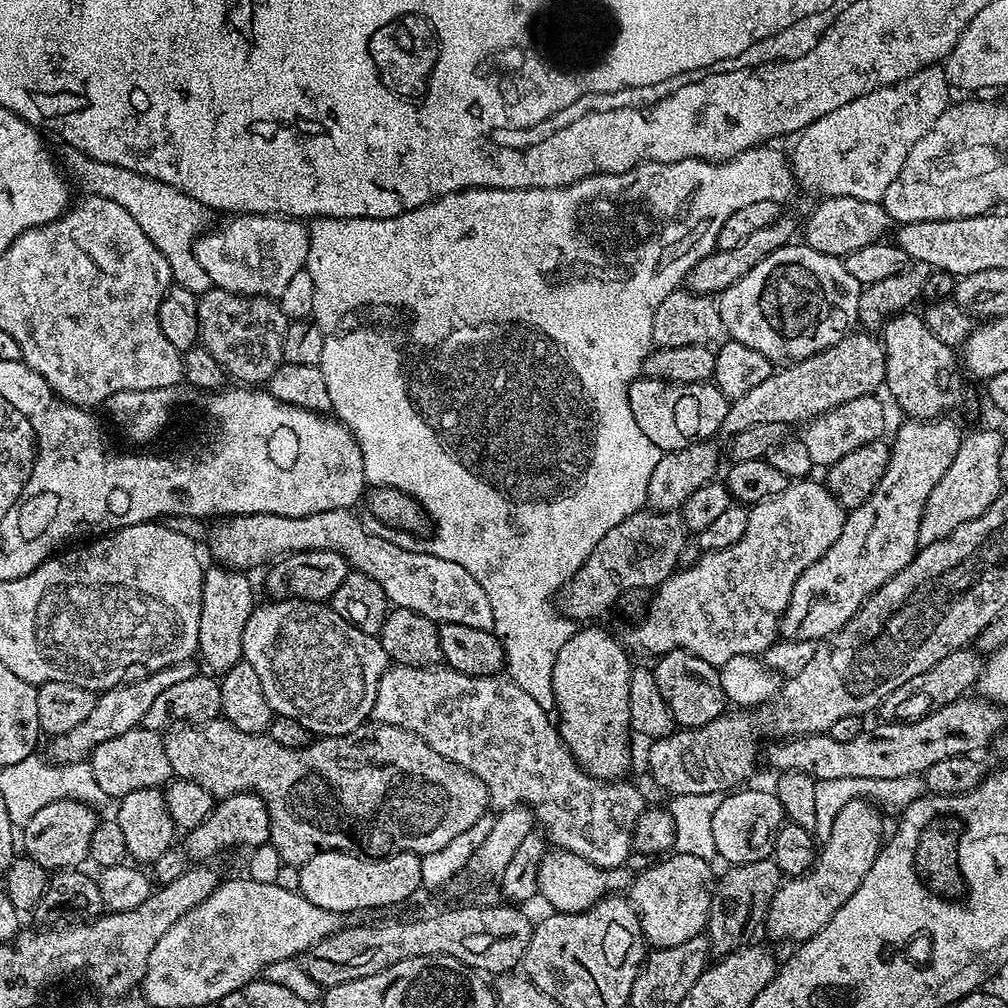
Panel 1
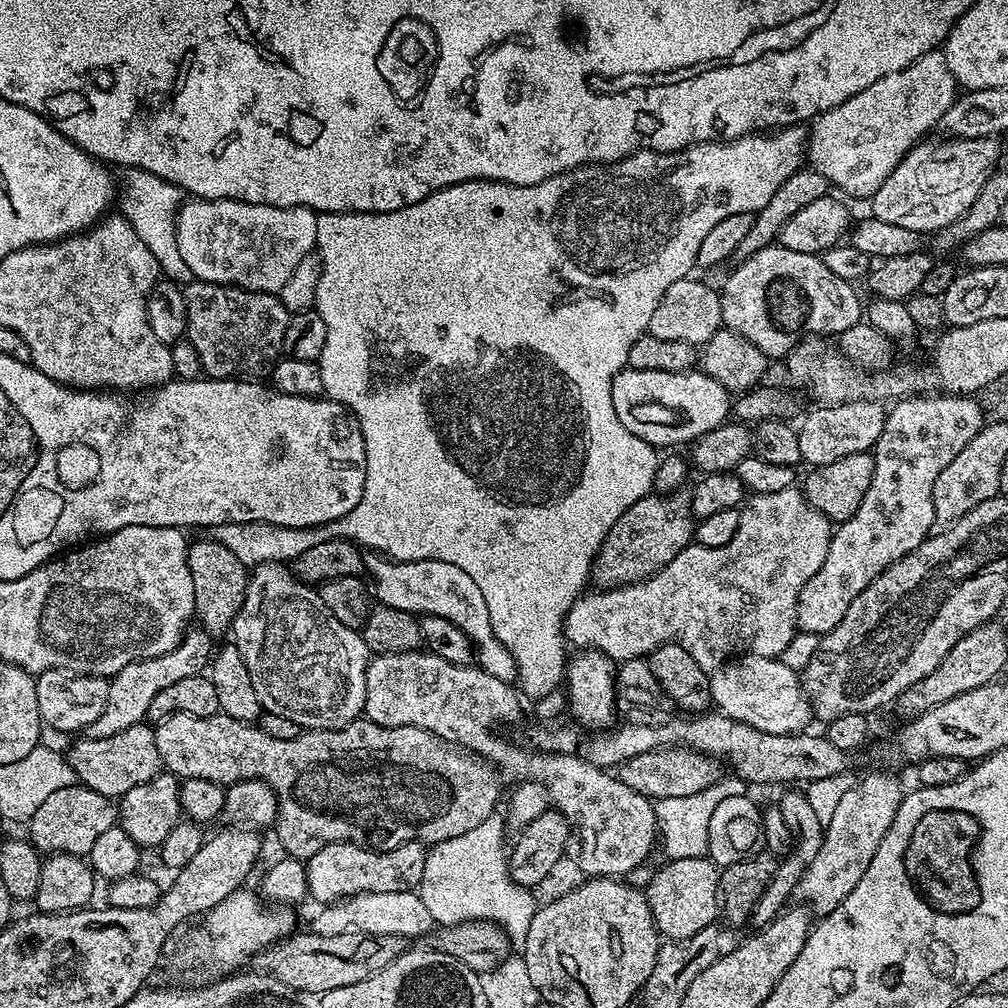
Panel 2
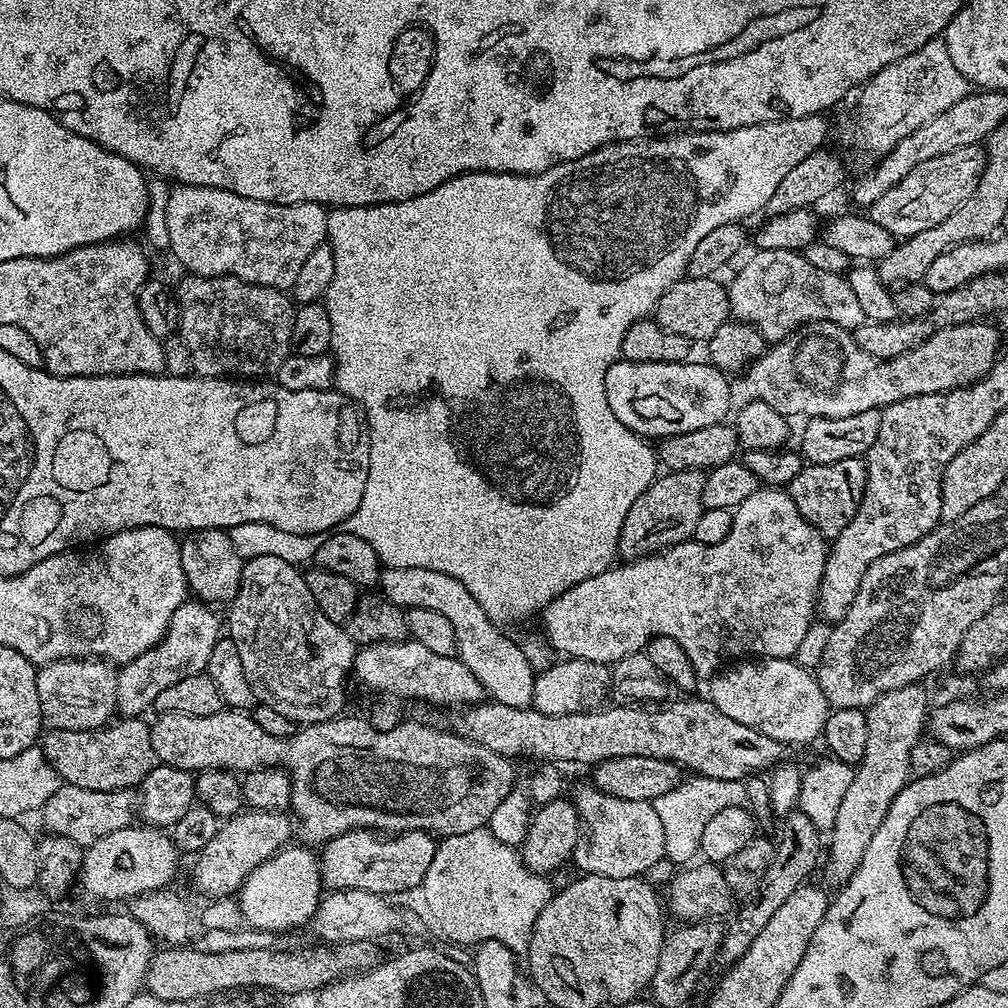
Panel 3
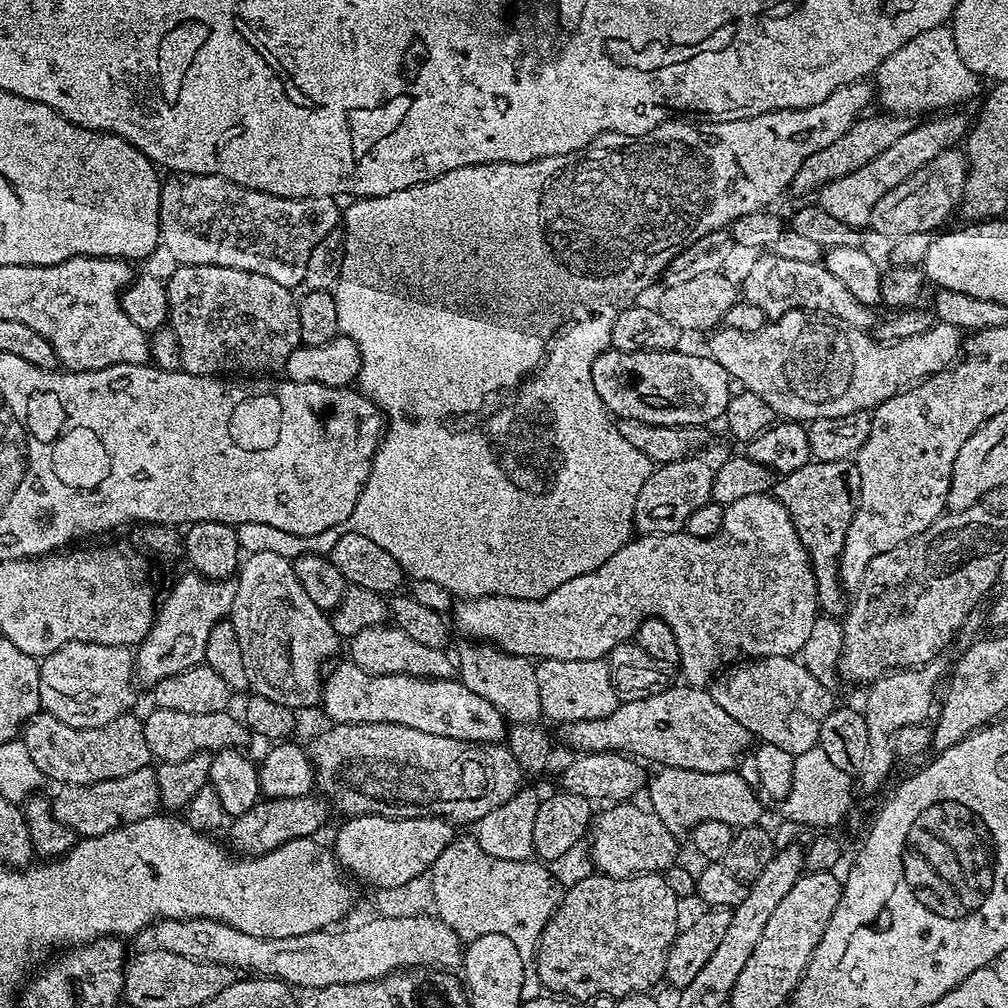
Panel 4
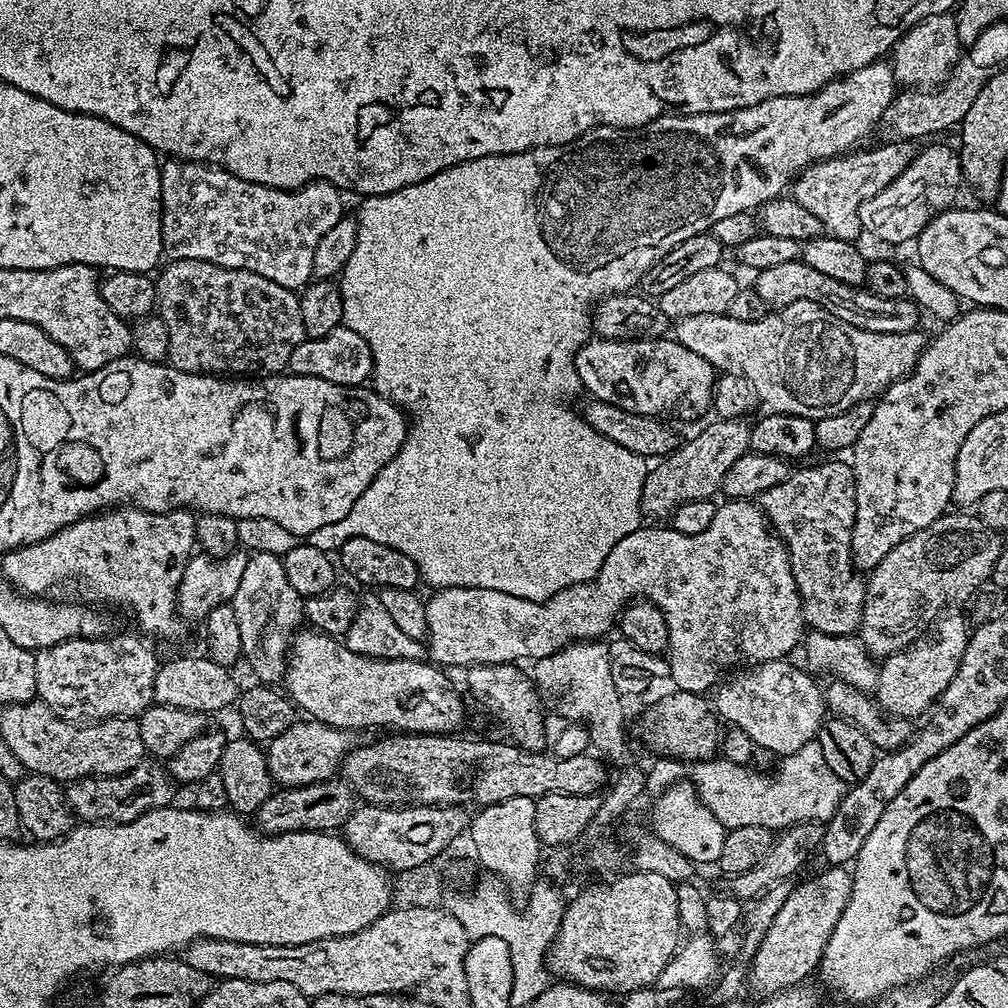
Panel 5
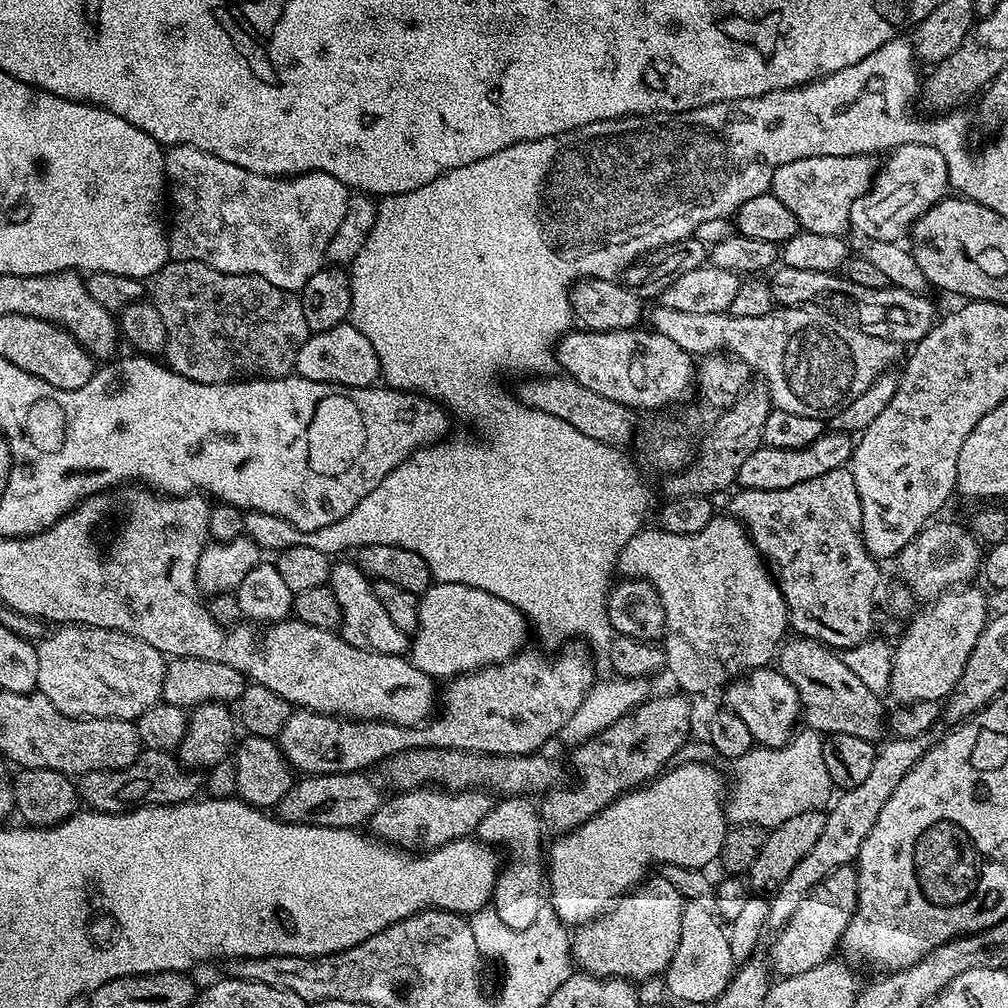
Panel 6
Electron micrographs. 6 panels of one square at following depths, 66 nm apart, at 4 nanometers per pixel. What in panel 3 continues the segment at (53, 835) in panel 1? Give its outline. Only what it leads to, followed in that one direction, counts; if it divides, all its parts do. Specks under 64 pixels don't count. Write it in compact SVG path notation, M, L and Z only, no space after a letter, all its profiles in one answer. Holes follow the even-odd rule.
M61 783L60 789L44 803L42 817L49 833L62 838L70 838L70 842L78 842L87 846L98 842L98 838L106 838L106 834L114 834L114 830L129 827L134 820L134 809L138 804L135 791L123 788L107 792L106 790L82 790L82 786Z

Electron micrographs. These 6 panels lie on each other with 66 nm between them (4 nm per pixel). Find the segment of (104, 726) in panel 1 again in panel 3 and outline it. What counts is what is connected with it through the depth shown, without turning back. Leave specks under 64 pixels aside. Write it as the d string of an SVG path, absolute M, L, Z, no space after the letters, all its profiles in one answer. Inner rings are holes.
M196 598L185 600L170 618L166 634L157 642L155 648L138 654L116 674L116 712L124 718L140 718L147 708L156 703L158 694L182 678L199 676L207 673L210 654L214 646L222 639L222 616L211 603L203 603Z

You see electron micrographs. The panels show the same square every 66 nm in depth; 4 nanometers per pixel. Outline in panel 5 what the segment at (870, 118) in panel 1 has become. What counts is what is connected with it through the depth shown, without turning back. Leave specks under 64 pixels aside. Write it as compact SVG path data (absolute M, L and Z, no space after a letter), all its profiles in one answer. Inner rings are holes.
M943 12L926 18L911 28L890 53L892 72L897 85L908 90L927 90L937 87L947 80L952 67L962 55L962 45L958 38L958 22L952 12Z

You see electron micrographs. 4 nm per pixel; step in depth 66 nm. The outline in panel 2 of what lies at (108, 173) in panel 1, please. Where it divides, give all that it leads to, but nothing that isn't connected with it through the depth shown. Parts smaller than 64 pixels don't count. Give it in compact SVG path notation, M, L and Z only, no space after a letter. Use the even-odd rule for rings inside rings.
M124 168L124 189L119 189L118 202L122 204L122 214L134 226L134 234L150 246L150 254L158 258L161 273L167 279L177 282L188 282L193 279L186 262L182 262L182 254L178 254L178 238L176 237L176 213L180 211L182 193L178 186L158 178L141 168Z

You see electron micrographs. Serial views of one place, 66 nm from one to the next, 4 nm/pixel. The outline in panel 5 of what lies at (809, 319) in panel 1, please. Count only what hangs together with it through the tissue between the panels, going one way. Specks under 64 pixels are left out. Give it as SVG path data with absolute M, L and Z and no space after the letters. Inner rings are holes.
M801 259L770 266L755 273L754 287L756 293L773 309L785 308L799 300L815 300L835 312L847 324L858 326L871 332L910 332L917 327L922 317L920 308L909 298L887 300L873 296L867 290L852 287L818 273L812 266L804 264Z

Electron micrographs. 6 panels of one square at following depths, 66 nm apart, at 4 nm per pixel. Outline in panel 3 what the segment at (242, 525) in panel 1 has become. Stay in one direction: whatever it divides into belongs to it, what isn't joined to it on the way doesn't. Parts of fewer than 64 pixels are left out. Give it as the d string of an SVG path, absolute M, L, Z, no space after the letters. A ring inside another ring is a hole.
M385 567L380 574L379 587L382 595L400 608L438 610L438 614L446 614L446 618L450 618L450 626L454 626L458 658L467 666L470 674L478 678L485 693L495 703L515 708L531 705L536 672L525 649L520 644L516 645L504 633L507 631L502 630L501 625L492 623L486 610L478 606L474 594L470 594L470 590L466 590L458 578L450 578L450 574L438 574L438 570Z

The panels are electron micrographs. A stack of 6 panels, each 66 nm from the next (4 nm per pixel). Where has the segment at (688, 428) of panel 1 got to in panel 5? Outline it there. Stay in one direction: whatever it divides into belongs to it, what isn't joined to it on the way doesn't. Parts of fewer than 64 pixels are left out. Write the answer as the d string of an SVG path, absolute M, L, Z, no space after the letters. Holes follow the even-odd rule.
M674 338L658 340L589 339L576 351L576 369L583 391L594 400L630 410L634 414L696 420L712 408L717 369L706 358L686 350Z

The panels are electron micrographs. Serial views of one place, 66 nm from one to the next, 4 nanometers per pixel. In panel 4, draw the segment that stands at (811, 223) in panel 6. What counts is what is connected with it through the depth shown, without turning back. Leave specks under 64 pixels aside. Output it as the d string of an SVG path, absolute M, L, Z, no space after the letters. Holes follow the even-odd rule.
M956 110L951 114L938 114L927 119L930 121L926 124L917 123L910 130L910 134L902 134L898 142L886 146L886 150L882 150L874 159L866 162L866 166L858 166L858 170L825 184L818 193L819 207L824 208L834 218L838 218L838 222L846 222L846 226L861 230L867 229L872 223L874 206L882 202L882 198L886 198L890 190L906 182L906 178L922 170L922 166L938 158L938 154L955 149L956 143L959 140L961 143L967 137L970 120L967 120L960 112L963 111Z

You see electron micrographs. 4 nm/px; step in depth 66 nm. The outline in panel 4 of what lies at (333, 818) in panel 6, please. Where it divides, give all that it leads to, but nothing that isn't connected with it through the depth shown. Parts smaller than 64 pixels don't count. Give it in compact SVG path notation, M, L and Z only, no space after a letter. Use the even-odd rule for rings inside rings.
M316 794L278 800L262 798L254 806L250 806L250 810L246 810L246 814L235 817L227 825L226 833L228 832L233 846L237 848L235 851L241 857L261 856L278 850L278 846L291 840L306 840L315 837L316 831L328 820L327 811L329 812L329 809L322 803L321 797Z

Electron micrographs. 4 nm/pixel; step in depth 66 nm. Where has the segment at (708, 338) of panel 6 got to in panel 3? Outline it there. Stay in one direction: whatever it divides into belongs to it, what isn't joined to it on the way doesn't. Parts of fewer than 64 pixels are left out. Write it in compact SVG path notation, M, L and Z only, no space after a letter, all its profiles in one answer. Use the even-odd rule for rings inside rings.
M814 320L811 324L791 332L786 339L777 340L771 346L765 347L764 352L752 360L746 375L748 374L748 380L756 391L753 392L755 399L766 402L766 406L774 406L774 410L778 410L783 416L850 418L866 410L875 408L883 410L894 402L902 402L906 398L949 392L981 380L992 369L996 357L1000 355L1002 351L1000 342L1002 335L995 323L968 323L938 330L921 345L914 346L889 360L879 360L878 357L872 357L865 349L859 348L849 329L829 320Z

